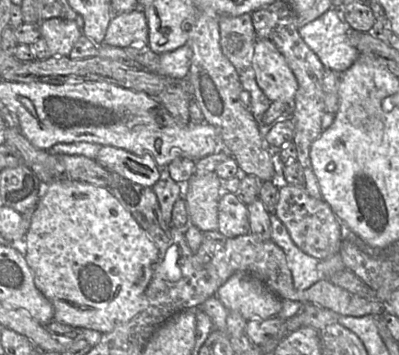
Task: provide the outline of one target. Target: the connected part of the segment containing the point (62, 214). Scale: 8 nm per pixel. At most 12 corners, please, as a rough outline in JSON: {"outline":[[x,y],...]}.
{"outline":[[43,186],[16,246],[54,321],[111,332],[159,249],[105,187]]}

